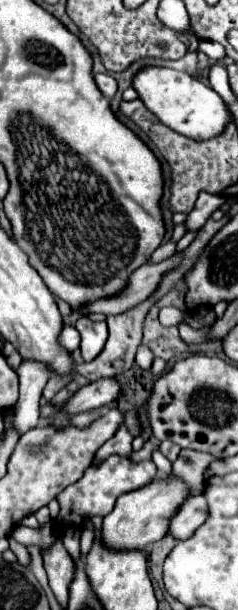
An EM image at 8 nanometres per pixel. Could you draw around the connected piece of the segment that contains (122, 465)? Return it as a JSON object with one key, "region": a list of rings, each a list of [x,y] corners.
{"region":[[[112,454],[106,460],[102,460],[100,464],[92,464],[84,476],[68,486],[66,490],[62,490],[58,494],[58,502],[60,502],[60,518],[54,520],[56,528],[64,528],[64,526],[82,526],[86,520],[94,518],[94,516],[106,516],[108,512],[112,512],[116,498],[120,494],[132,492],[136,488],[146,486],[152,478],[156,478],[156,466],[152,460],[145,462],[132,462],[130,458]]]}

